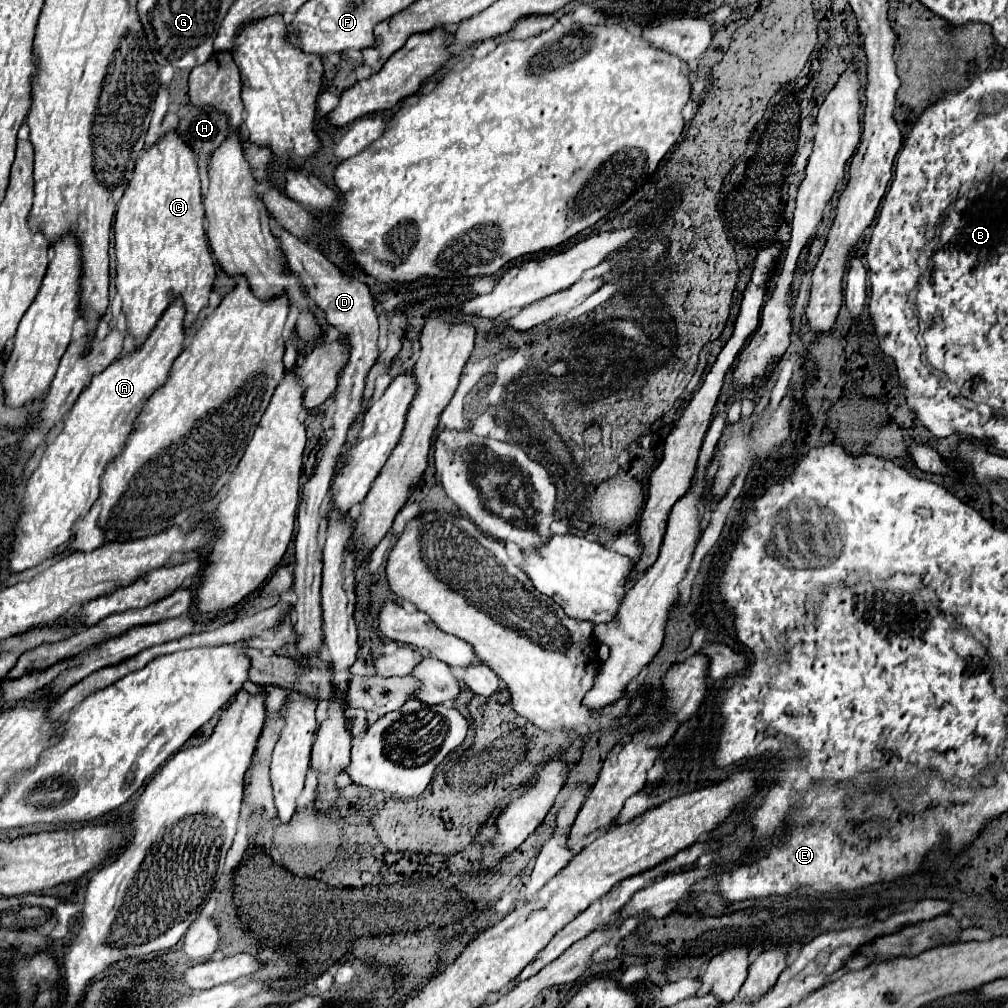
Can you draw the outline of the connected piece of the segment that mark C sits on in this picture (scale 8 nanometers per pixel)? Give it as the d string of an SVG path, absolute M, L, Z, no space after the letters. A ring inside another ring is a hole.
M174 130L138 160L116 210L114 250L118 258L116 292L124 302L126 330L134 336L138 348L176 298L182 298L186 308L184 326L192 328L196 324L200 312L208 306L216 268L204 232L198 162Z

